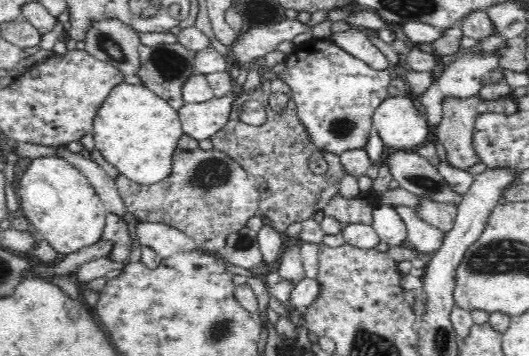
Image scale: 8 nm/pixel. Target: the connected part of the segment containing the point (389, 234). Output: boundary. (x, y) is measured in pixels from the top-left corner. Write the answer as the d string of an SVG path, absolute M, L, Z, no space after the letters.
M377 204L372 208L371 228L389 246L406 245L406 224L393 206Z

